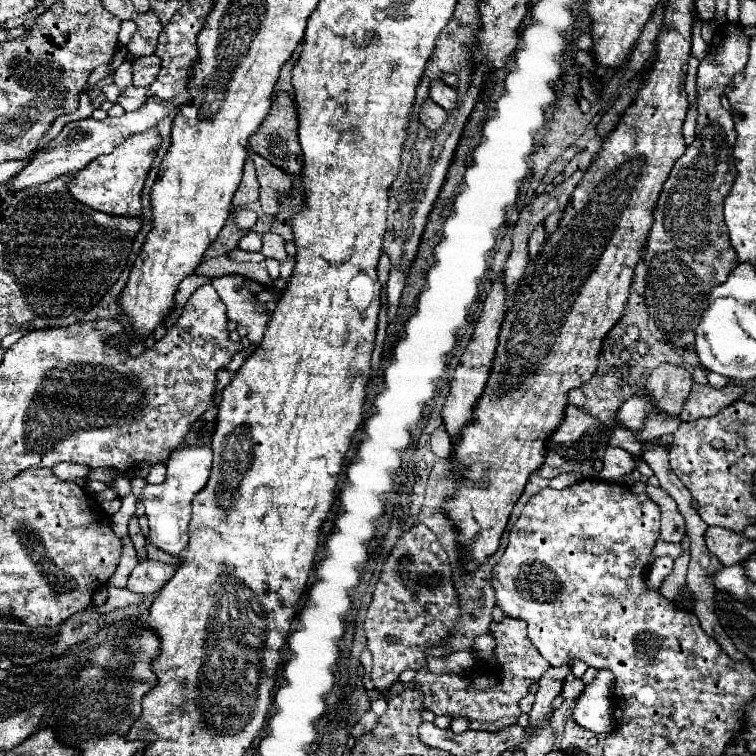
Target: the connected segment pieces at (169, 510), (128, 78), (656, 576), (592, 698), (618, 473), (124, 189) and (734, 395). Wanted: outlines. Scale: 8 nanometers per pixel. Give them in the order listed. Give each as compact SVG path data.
M178 447L166 463L166 479L160 485L146 485L142 503L148 509L146 517L150 521L150 541L158 549L180 555L188 543L188 521L190 521L190 503L192 497L204 489L212 465L210 447Z
M130 55L126 61L124 61L114 73L114 83L120 87L120 89L126 89L133 84L133 73L132 73L132 61L136 58L135 55Z
M658 557L650 567L650 587L660 589L664 579L672 573L672 567L674 567L674 561L670 557Z
M600 669L598 677L586 687L586 695L582 695L582 699L578 699L572 709L572 717L580 727L598 735L608 735L614 731L612 685L614 675L610 675L606 669Z
M608 447L602 461L604 461L604 467L602 467L600 475L606 481L616 481L618 477L622 477L622 475L630 473L632 469L636 469L634 455L624 451L624 449L618 449L618 447Z
M156 127L142 135L132 135L124 143L120 143L112 153L100 155L86 169L78 171L66 183L66 187L72 197L76 197L80 203L96 211L110 215L124 215L124 217L140 217L140 191L158 147L160 147L160 135Z
M694 383L692 391L686 399L686 407L680 413L680 419L682 421L694 421L698 417L716 415L720 409L728 407L730 403L740 399L744 393L746 393L746 387L736 385L736 383L728 383L722 389L716 389L708 383L706 385Z

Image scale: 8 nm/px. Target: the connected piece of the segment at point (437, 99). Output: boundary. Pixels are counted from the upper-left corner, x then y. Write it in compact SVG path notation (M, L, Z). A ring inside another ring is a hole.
M432 81L430 85L430 97L434 103L438 103L440 107L444 107L446 111L454 111L456 103L458 103L458 93L456 89L448 87L444 81Z

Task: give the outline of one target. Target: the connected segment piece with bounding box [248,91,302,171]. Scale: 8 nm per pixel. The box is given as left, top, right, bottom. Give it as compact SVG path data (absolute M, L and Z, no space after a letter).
M278 91L270 113L248 143L250 149L284 171L288 159L302 159L298 141L298 107L288 93Z

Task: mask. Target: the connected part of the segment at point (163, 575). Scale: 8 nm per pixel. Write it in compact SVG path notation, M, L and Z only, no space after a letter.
M142 561L134 567L130 579L128 579L128 589L134 593L146 593L146 595L154 595L156 591L160 591L168 579L176 573L176 565L166 565L160 561Z

